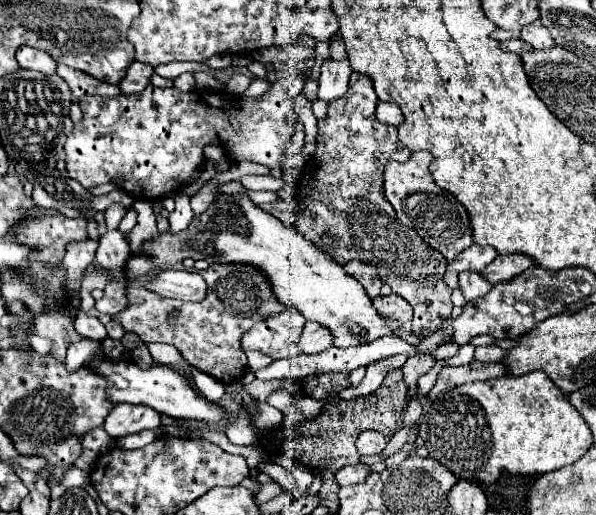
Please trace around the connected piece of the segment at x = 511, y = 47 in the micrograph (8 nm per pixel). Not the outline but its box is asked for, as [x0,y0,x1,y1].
[501,38,533,54]

